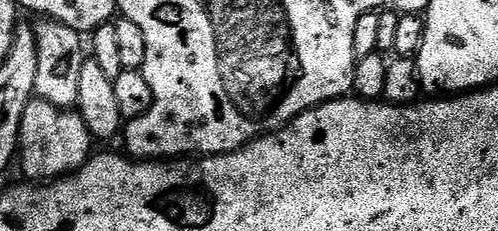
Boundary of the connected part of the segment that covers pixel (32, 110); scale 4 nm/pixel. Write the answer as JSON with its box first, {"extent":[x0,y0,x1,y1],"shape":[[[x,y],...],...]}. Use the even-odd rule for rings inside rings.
{"extent":[17,98,93,185],"shape":[[[32,98],[21,113],[17,167],[23,170],[24,180],[39,185],[79,170],[93,154],[93,137],[79,116],[78,110],[54,107],[45,101]]]}

